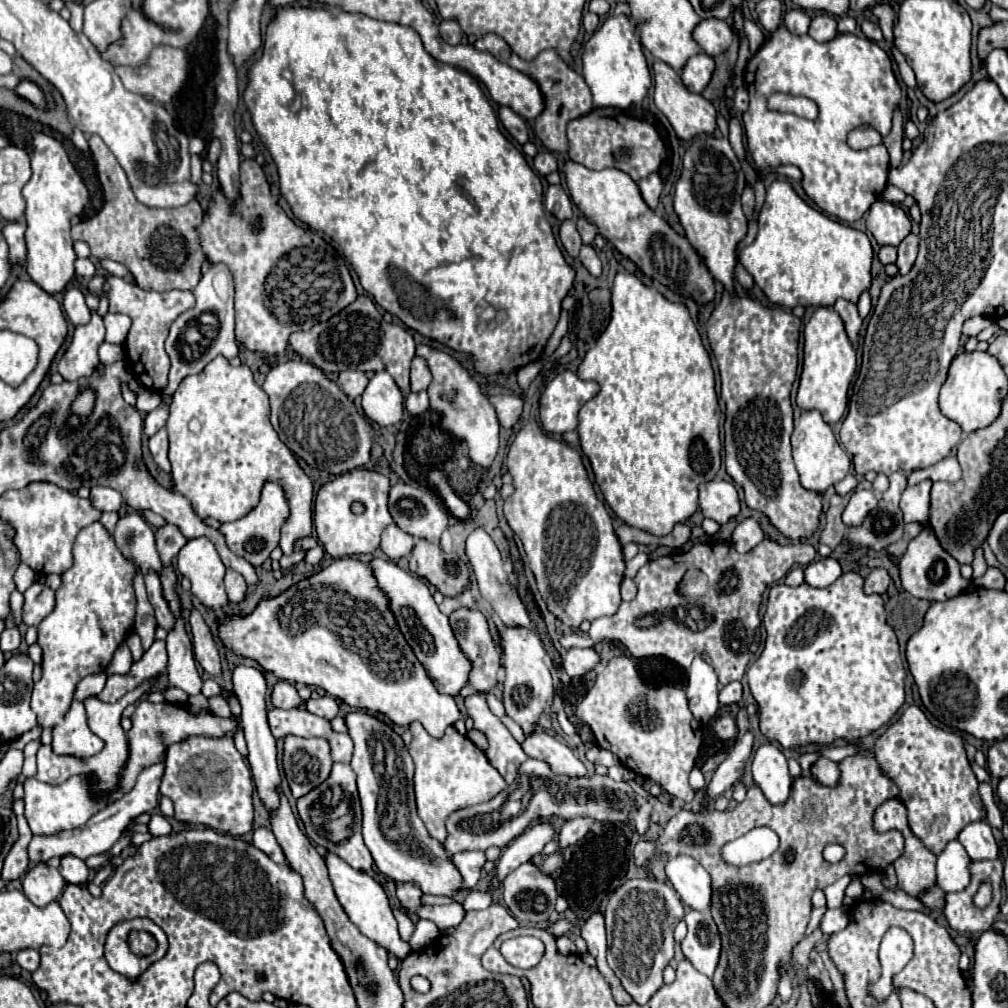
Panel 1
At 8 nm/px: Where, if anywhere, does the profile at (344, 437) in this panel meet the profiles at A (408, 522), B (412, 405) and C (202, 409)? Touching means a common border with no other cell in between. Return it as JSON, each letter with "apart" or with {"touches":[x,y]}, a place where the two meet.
{"A":"apart","B":"apart","C":{"touches":[274,428]}}

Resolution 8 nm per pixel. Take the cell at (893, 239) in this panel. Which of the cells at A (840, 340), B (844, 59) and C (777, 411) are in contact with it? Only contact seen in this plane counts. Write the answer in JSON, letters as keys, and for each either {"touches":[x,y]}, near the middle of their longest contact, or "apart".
{"A":"apart","B":{"touches":[871,205]},"C":"apart"}

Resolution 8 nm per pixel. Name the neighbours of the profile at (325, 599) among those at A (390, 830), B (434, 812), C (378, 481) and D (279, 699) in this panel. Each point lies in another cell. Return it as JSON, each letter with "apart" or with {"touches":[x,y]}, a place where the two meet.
{"A":{"touches":[363,710]},"B":{"touches":[427,731]},"C":{"touches":[341,558]},"D":{"touches":[288,681]}}

